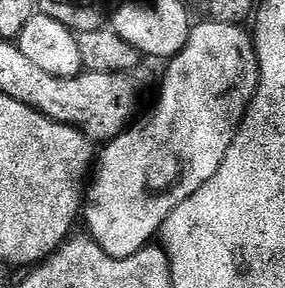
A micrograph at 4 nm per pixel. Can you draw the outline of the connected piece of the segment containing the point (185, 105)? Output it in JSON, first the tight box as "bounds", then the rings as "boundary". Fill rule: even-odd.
{"bounds":[84,19,248,259],"boundary":[[[202,19],[202,22],[195,24],[188,35],[188,43],[177,53],[175,57],[169,58],[165,62],[166,70],[162,73],[162,82],[158,85],[158,98],[154,101],[154,106],[137,120],[126,126],[121,133],[111,137],[109,141],[101,146],[102,149],[96,153],[96,160],[92,165],[92,176],[88,181],[88,188],[84,193],[84,221],[86,217],[86,225],[90,240],[97,243],[104,251],[104,255],[108,255],[112,259],[128,259],[128,255],[136,255],[142,249],[147,248],[151,244],[150,241],[159,236],[162,225],[168,219],[168,215],[176,207],[180,207],[180,203],[184,203],[184,199],[188,199],[201,187],[207,178],[216,168],[216,162],[224,151],[224,138],[226,133],[226,112],[230,109],[230,92],[238,85],[238,80],[242,77],[242,68],[246,65],[246,53],[248,49],[248,33],[242,25],[229,25],[228,23],[216,23],[209,19]]]}

